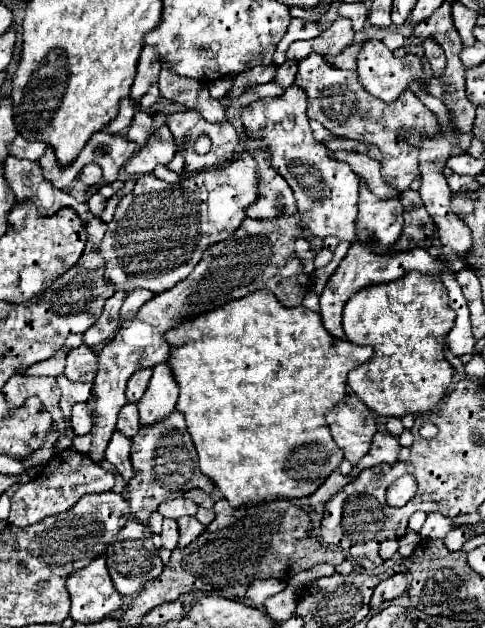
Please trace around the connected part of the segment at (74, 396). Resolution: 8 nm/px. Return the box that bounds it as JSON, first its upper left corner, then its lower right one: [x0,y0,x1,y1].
[58,374,92,420]

